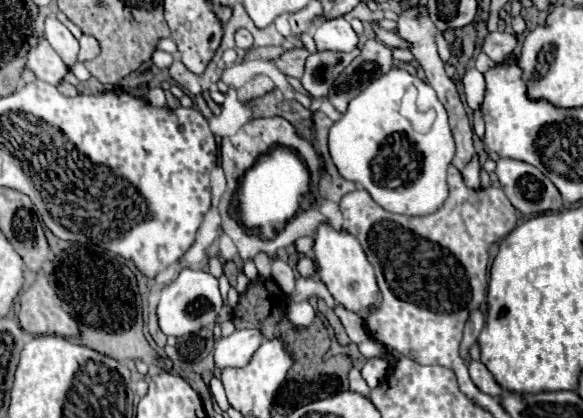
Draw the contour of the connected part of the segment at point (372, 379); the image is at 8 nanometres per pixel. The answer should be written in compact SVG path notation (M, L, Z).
M372 358L372 360L368 360L368 362L364 364L364 368L362 368L362 378L366 380L366 384L368 384L370 388L376 388L376 384L380 384L380 380L388 376L388 372L390 372L390 364L388 364L386 360L382 360L382 358Z

